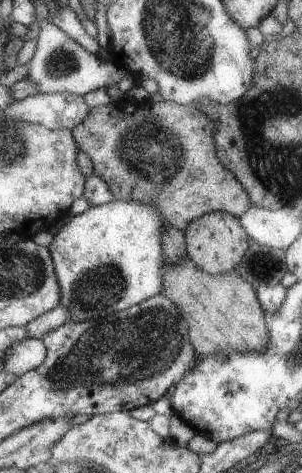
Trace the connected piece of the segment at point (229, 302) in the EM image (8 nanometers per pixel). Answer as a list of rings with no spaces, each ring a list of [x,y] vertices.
[[[185,255],[181,264],[165,263],[163,283],[165,285],[163,285],[162,294],[167,295],[167,299],[171,299],[179,307],[181,317],[188,325],[189,343],[193,346],[198,357],[211,353],[219,355],[225,351],[251,353],[251,351],[267,351],[269,349],[271,339],[269,339],[270,335],[267,331],[267,323],[265,323],[265,311],[257,299],[253,286],[239,274],[233,271],[211,275],[197,267],[193,260],[189,259],[189,255]]]

